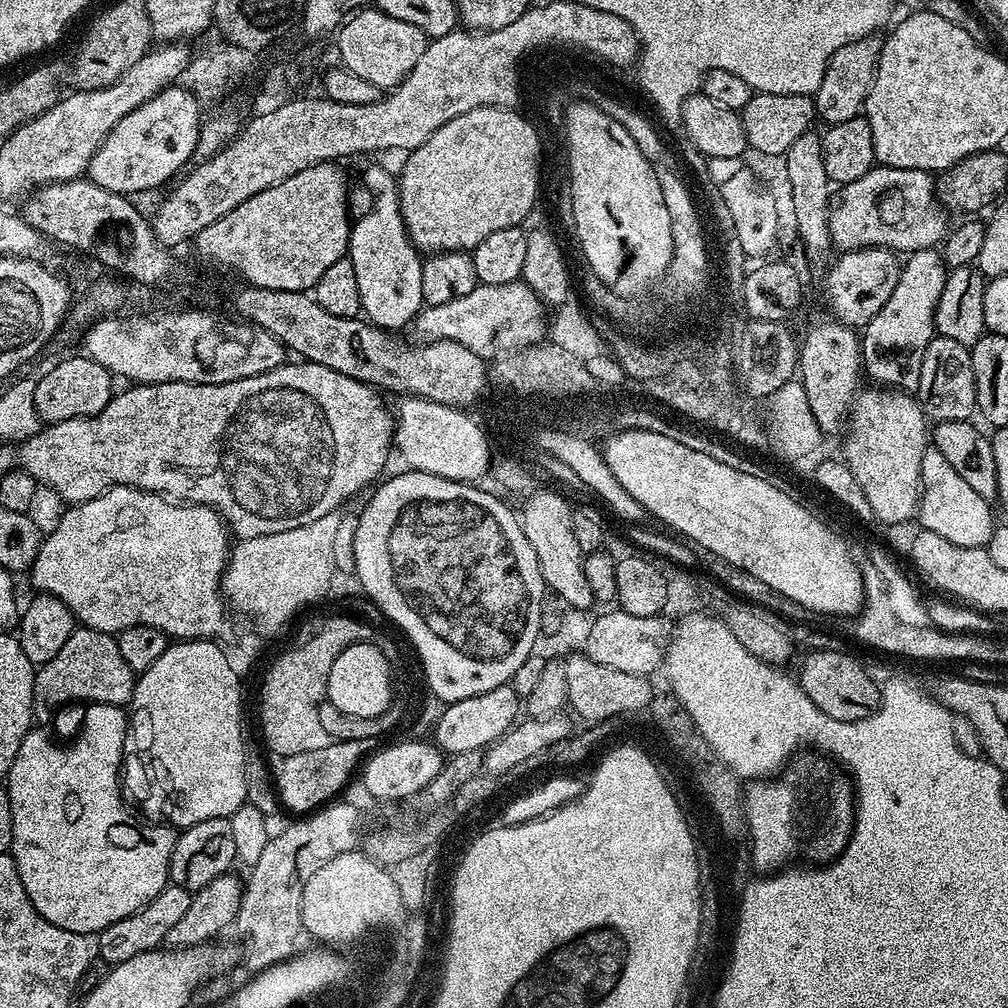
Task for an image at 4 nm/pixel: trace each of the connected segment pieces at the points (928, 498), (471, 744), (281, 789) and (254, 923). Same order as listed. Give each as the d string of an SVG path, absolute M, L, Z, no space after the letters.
M929 446L922 454L922 478L920 479L920 506L918 509L919 527L925 532L942 534L954 546L974 546L987 548L994 527L993 505L982 498L946 462L945 455L936 447Z
M511 683L498 686L486 694L478 694L474 698L462 698L462 702L454 702L445 707L442 718L439 719L434 731L434 743L445 754L455 754L478 748L485 749L500 736L508 733L508 729L517 723L518 717L521 715L519 712L522 712L522 697L512 689Z
M337 740L322 746L322 750L306 750L306 754L279 757L275 761L276 768L274 764L274 787L281 805L296 812L292 814L308 814L335 801L339 797L336 795L347 786L352 771L361 767L373 748L370 740Z
M332 802L327 806L321 807L319 810L313 811L311 814L305 815L303 818L296 818L289 828L284 828L280 833L269 835L266 846L263 847L262 854L259 855L257 864L247 873L246 883L244 884L244 893L242 894L242 902L240 903L240 909L236 915L236 922L234 925L235 931L240 931L240 936L244 939L244 952L242 948L242 964L249 968L249 973L255 974L263 971L264 968L272 967L275 964L282 963L284 960L289 960L293 957L297 951L296 943L299 942L300 936L302 937L302 929L304 923L302 922L302 890L304 889L304 880L302 879L302 872L300 876L300 852L325 852L325 857L331 858L337 856L340 852L351 852L357 847L356 844L361 843L362 832L360 836L360 812L352 804L340 804L341 802Z

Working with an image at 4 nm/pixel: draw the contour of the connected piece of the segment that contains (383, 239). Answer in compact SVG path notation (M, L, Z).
M372 164L364 173L361 174L360 180L364 184L360 184L351 189L350 192L350 212L355 219L351 221L351 232L349 234L349 244L348 251L346 253L347 259L351 260L354 266L354 275L358 277L358 294L362 294L362 312L365 317L371 323L375 324L377 328L382 328L385 330L397 330L403 324L411 325L415 321L417 314L419 314L420 309L425 307L424 299L422 298L422 256L418 251L415 244L413 244L412 239L408 237L408 231L404 226L404 219L400 213L400 190L397 181L384 168L379 168L378 165Z

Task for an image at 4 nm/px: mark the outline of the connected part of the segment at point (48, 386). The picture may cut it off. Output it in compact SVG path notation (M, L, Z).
M83 354L68 356L65 360L58 361L35 383L34 408L37 410L38 419L48 426L67 420L80 420L83 416L97 416L114 395L112 373Z

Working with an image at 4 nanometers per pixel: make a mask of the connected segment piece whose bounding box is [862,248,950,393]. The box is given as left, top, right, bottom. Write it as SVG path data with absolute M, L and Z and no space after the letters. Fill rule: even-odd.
M936 248L911 253L901 263L898 286L886 298L886 306L874 314L862 332L862 368L884 386L911 393L918 386L918 374L924 370L922 354L936 335L936 307L946 286L949 267Z

